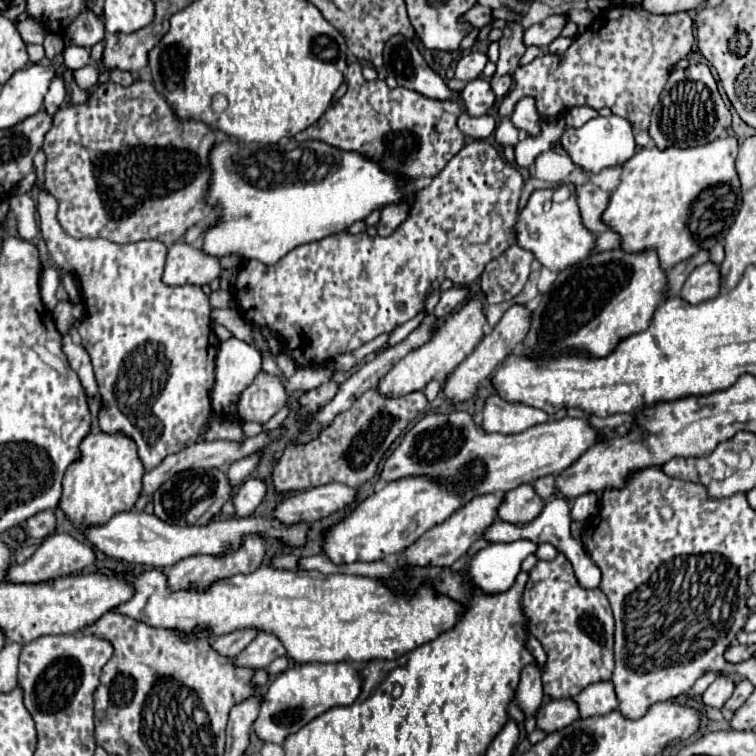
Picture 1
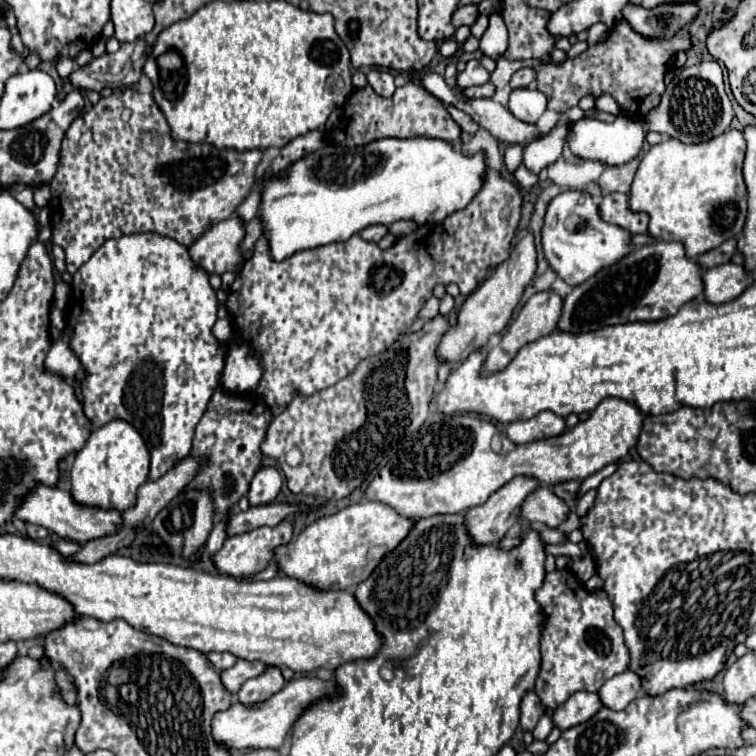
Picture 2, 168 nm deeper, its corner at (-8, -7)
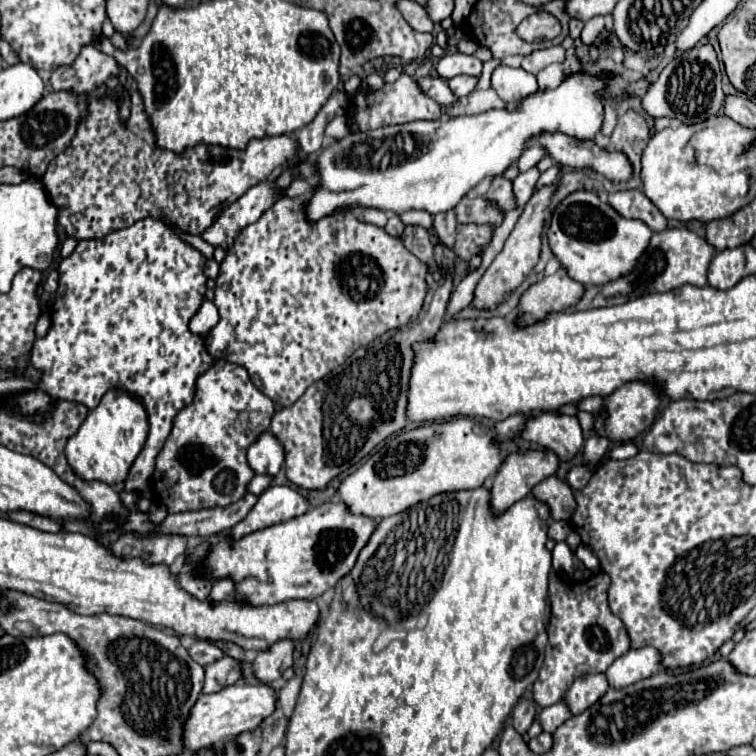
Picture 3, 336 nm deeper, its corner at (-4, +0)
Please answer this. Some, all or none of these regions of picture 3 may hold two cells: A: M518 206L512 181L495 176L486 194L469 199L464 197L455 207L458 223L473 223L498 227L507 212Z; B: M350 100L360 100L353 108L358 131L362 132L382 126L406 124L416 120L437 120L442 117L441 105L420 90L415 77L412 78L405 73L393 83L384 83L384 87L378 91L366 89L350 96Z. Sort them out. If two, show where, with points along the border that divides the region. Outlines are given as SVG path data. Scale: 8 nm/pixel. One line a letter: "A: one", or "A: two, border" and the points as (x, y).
A: two, border (481, 196), (493, 203), (503, 215)
B: one

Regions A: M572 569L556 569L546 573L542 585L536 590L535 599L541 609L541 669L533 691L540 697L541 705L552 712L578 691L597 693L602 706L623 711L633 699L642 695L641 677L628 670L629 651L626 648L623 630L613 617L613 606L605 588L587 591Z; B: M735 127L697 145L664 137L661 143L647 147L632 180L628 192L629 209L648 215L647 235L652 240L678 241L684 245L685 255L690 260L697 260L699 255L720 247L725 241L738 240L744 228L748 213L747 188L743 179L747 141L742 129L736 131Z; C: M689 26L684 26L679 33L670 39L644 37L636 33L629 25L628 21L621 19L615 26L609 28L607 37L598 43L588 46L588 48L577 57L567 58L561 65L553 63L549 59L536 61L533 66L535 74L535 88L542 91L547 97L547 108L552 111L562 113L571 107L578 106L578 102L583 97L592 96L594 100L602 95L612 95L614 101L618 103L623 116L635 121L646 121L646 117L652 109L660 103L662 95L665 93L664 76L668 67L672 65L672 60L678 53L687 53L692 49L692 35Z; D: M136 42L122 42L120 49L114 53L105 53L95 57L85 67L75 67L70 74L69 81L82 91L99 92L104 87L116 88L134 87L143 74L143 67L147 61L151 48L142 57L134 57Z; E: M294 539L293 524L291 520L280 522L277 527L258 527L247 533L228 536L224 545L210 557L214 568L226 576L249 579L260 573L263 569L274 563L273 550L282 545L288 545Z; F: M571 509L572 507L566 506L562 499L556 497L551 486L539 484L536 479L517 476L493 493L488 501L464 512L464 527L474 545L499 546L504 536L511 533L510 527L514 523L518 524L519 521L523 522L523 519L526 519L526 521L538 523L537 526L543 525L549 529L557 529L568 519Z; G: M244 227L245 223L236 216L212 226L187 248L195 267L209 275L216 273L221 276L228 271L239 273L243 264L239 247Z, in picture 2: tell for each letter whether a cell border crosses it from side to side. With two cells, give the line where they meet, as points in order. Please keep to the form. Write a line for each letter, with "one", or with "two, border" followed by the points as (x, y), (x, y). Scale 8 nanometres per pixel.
A: two, border (627, 670), (612, 676), (597, 692)
B: one
C: one
D: one
E: one
F: two, border (539, 484), (519, 506), (519, 520)
G: one

